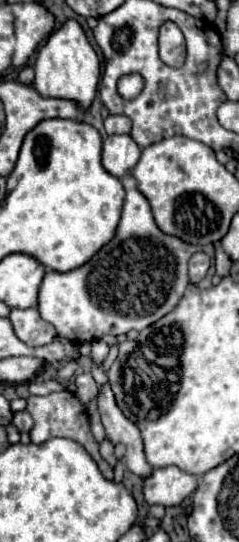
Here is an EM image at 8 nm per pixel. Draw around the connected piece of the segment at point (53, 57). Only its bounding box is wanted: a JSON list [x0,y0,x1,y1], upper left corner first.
[34,21,100,113]

